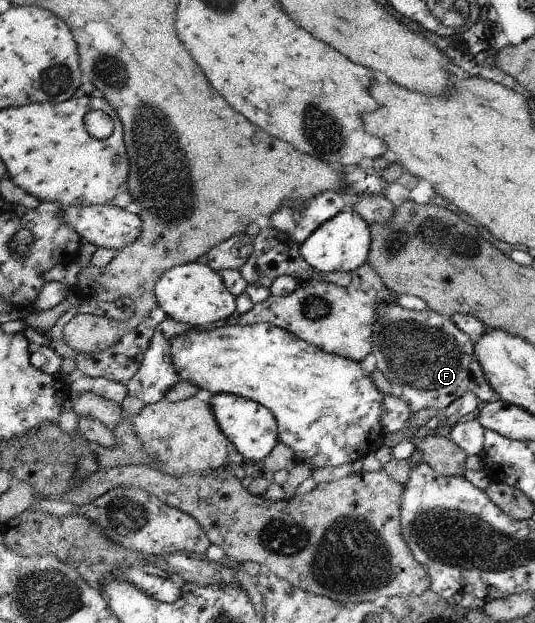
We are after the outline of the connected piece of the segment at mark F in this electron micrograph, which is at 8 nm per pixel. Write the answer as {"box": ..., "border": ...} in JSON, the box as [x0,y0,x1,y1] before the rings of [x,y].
{"box":[371,303,501,441],"border":[[[397,303],[382,304],[379,307],[379,318],[375,321],[373,339],[371,353],[376,357],[376,369],[382,371],[386,379],[398,389],[398,393],[401,393],[410,406],[407,423],[399,432],[389,433],[385,441],[393,436],[407,434],[413,413],[420,411],[422,407],[436,408],[443,412],[453,401],[460,399],[468,392],[474,392],[476,398],[487,403],[501,400],[500,395],[487,383],[482,366],[478,365],[478,358],[474,355],[475,345],[472,345],[471,337],[445,314],[432,309],[420,311],[404,309]]]}

